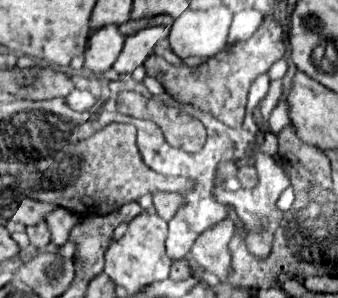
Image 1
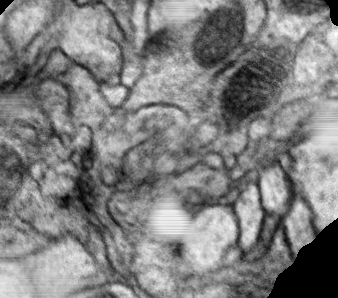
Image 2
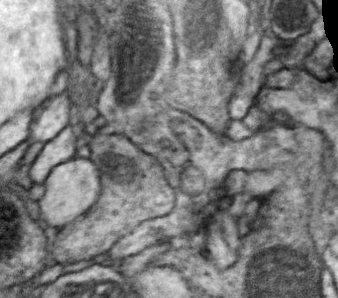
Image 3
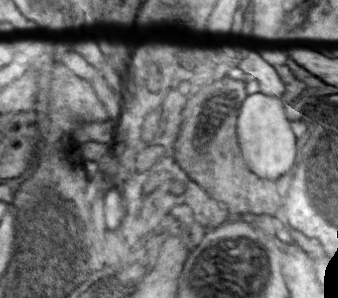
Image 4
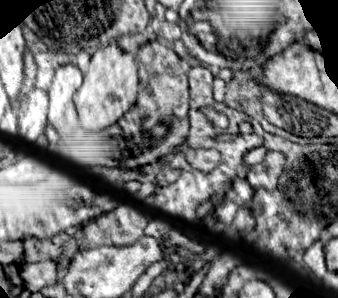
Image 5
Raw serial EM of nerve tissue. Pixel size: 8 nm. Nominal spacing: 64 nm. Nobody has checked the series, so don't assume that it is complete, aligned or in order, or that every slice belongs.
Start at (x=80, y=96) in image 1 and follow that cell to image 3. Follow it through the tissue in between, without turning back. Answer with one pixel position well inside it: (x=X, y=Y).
(x=101, y=64)

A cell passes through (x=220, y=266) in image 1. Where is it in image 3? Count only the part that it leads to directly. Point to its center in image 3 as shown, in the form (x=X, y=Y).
(x=261, y=183)

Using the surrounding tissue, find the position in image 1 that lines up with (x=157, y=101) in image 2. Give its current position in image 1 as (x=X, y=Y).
(x=144, y=165)

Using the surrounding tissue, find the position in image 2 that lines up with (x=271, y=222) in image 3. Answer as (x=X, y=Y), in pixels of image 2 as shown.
(x=33, y=139)

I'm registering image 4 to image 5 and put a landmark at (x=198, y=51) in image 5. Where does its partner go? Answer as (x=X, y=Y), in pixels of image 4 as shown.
(x=233, y=234)

